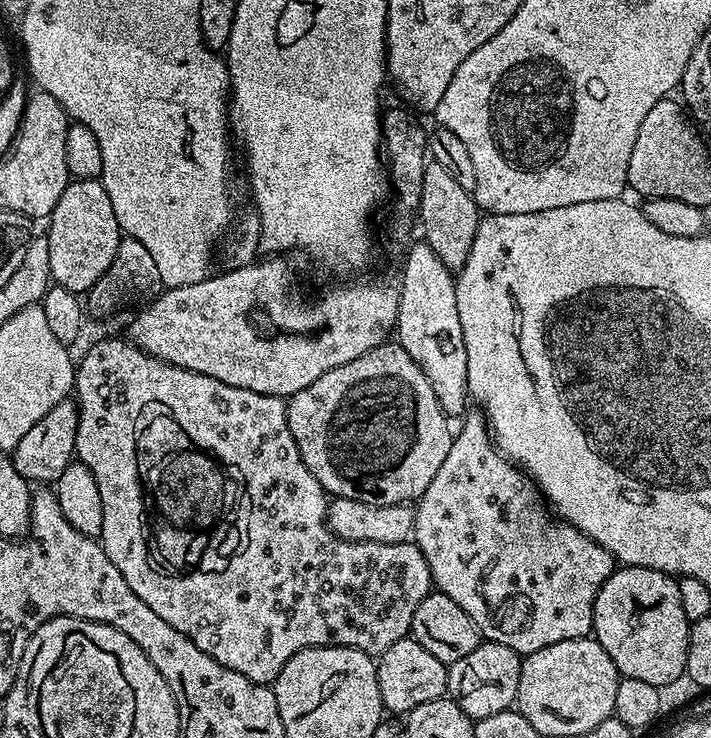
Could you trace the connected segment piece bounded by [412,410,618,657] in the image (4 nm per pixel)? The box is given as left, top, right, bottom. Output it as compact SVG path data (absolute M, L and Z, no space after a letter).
M483 411L471 412L463 417L464 425L460 432L458 428L453 435L450 454L446 454L446 462L442 462L438 474L434 474L434 482L426 486L426 490L414 504L416 517L412 527L412 540L426 558L433 585L457 604L460 602L460 586L460 607L463 608L466 602L464 611L467 612L474 558L496 558L496 566L486 578L488 588L484 588L484 592L476 592L476 584L472 584L472 604L476 604L476 600L480 600L480 604L488 604L490 600L492 606L488 608L492 612L490 618L482 618L484 625L480 624L480 620L474 620L476 616L471 619L483 639L510 646L510 650L521 657L536 653L546 646L554 646L558 642L585 639L592 632L592 615L598 590L602 590L606 578L610 578L618 567L616 557L598 542L591 540L585 532L578 531L573 524L560 518L552 520L553 513L536 481L523 467L517 466L496 447Z

